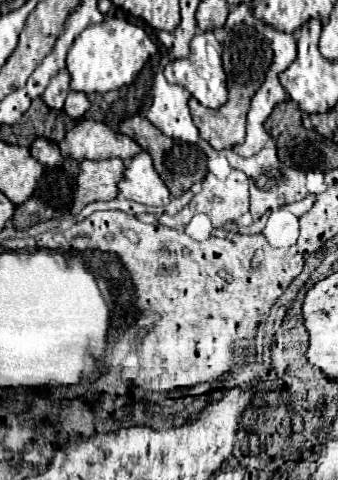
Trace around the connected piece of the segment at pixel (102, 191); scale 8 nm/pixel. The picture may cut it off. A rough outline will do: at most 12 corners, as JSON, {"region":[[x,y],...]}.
{"region":[[84,160],[72,214],[118,194],[124,162]]}

